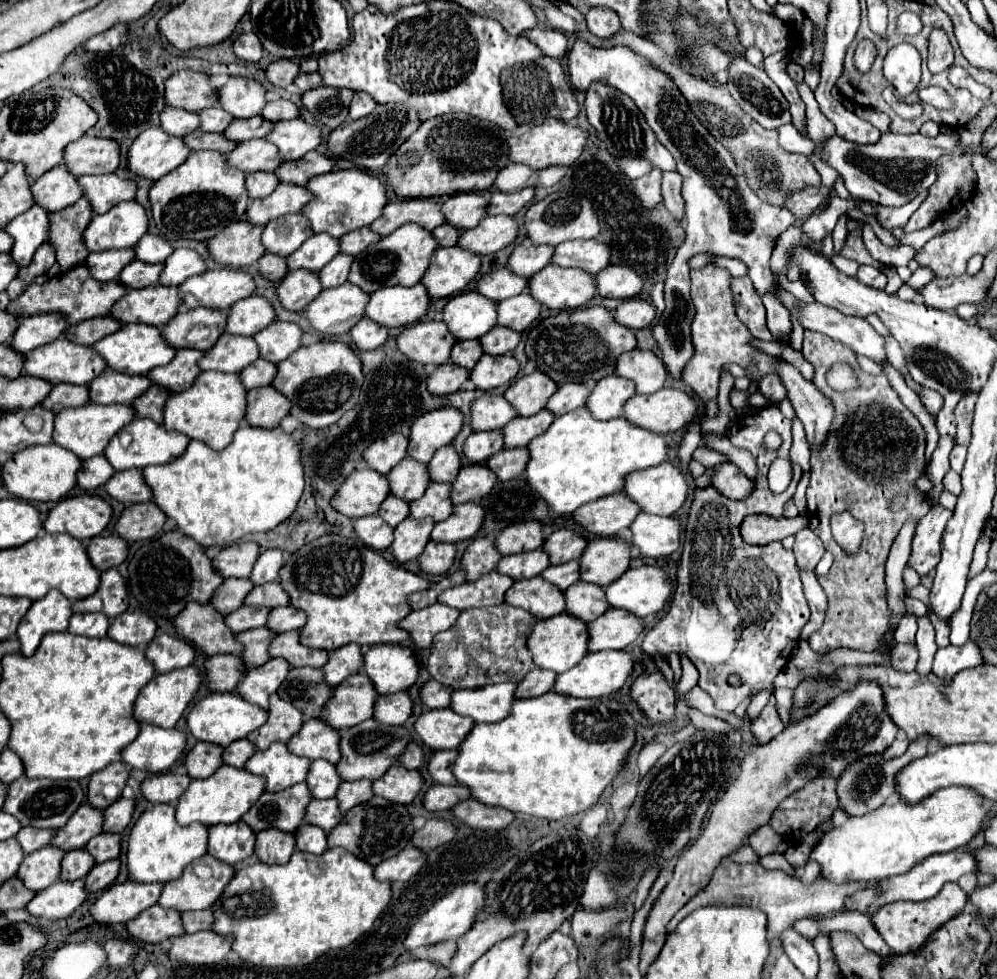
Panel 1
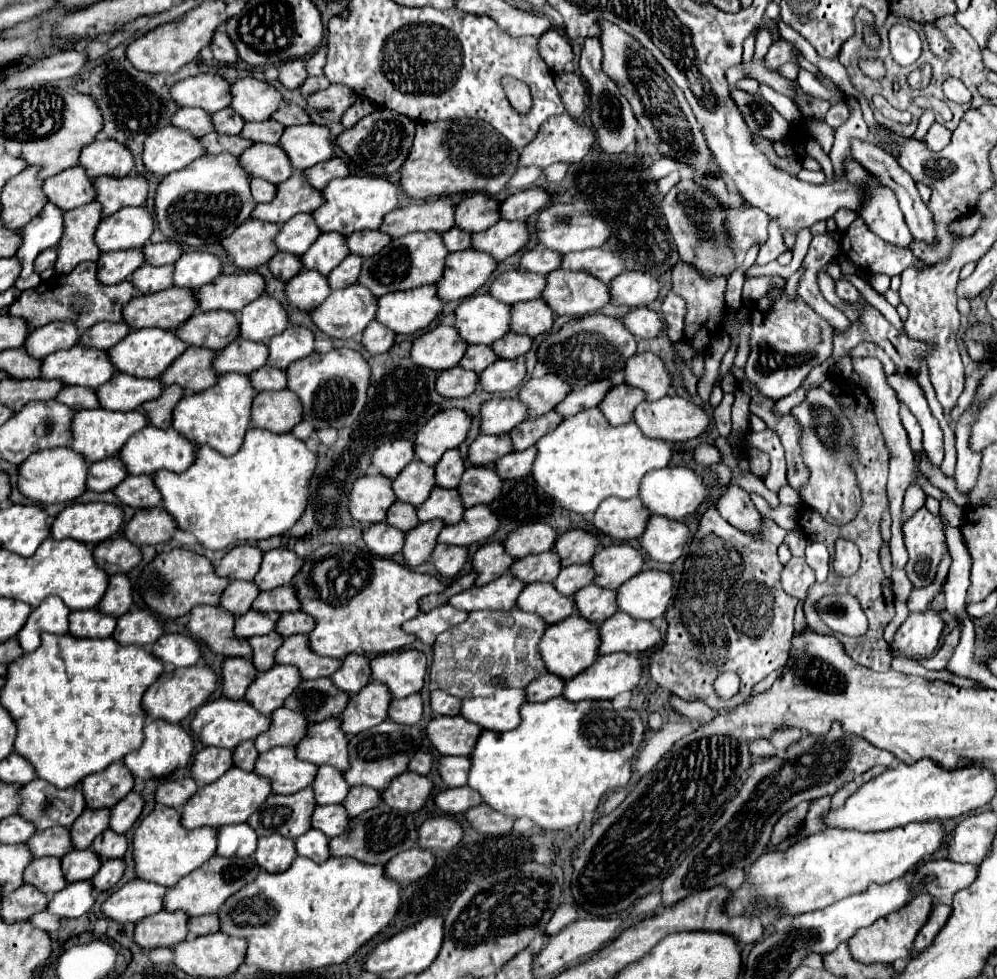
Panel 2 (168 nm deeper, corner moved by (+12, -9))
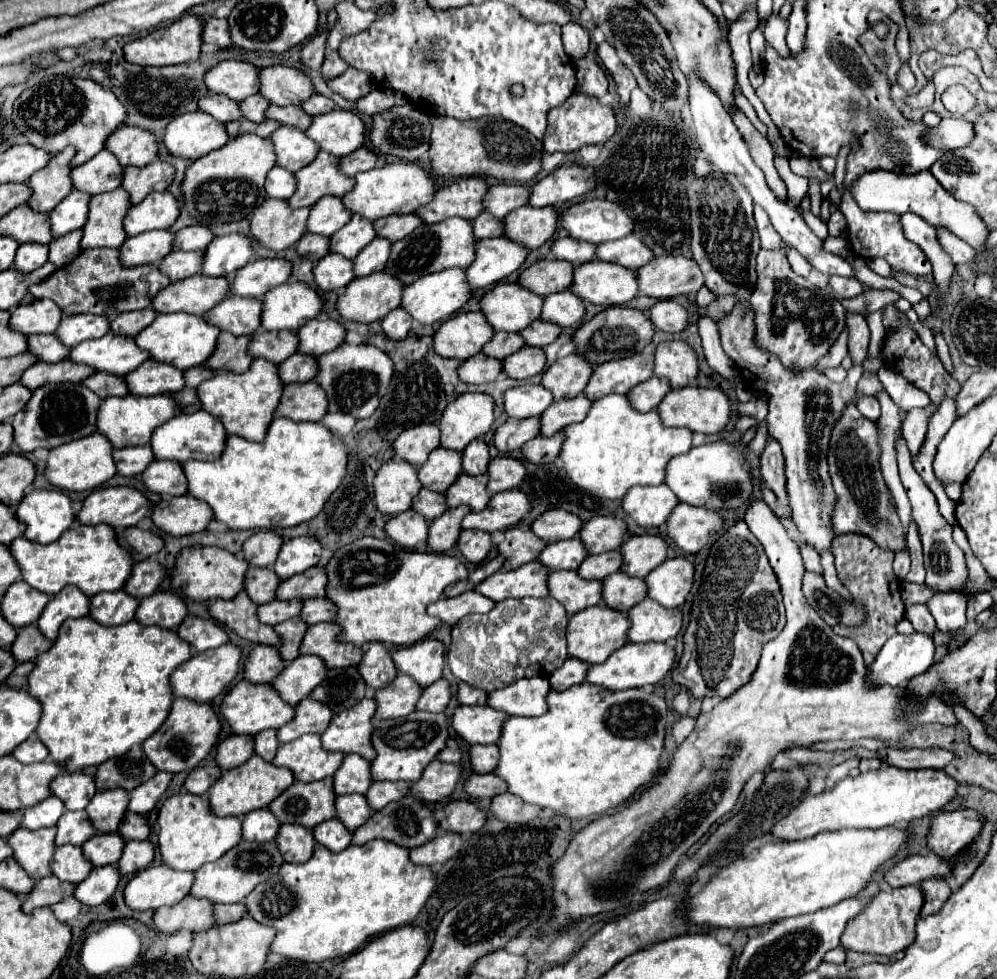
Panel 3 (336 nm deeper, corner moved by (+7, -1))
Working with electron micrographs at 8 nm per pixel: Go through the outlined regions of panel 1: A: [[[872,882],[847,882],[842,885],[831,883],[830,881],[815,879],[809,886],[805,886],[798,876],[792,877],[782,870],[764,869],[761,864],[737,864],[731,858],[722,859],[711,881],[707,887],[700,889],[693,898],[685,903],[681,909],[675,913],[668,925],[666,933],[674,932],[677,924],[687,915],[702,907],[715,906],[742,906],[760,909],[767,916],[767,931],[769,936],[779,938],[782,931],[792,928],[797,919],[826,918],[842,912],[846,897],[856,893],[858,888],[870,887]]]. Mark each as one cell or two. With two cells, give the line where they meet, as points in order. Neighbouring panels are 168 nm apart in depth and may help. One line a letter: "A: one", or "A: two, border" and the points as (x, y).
A: one

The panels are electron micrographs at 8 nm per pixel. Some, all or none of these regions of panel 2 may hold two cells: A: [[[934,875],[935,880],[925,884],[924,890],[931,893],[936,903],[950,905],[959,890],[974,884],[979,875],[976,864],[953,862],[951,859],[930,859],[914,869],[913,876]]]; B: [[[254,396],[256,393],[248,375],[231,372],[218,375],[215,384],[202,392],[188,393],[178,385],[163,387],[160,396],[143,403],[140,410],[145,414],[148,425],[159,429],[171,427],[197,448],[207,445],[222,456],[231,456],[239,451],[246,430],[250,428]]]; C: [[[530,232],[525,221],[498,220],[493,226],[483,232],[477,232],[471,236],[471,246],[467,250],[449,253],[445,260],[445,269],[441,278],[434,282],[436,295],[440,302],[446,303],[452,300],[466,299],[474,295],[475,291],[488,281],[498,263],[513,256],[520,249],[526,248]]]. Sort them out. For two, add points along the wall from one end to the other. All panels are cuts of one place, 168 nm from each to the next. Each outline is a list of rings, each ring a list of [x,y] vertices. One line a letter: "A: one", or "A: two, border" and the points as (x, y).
A: one
B: two, border (187, 392), (174, 405), (170, 426)
C: two, border (470, 247), (488, 253), (497, 263)

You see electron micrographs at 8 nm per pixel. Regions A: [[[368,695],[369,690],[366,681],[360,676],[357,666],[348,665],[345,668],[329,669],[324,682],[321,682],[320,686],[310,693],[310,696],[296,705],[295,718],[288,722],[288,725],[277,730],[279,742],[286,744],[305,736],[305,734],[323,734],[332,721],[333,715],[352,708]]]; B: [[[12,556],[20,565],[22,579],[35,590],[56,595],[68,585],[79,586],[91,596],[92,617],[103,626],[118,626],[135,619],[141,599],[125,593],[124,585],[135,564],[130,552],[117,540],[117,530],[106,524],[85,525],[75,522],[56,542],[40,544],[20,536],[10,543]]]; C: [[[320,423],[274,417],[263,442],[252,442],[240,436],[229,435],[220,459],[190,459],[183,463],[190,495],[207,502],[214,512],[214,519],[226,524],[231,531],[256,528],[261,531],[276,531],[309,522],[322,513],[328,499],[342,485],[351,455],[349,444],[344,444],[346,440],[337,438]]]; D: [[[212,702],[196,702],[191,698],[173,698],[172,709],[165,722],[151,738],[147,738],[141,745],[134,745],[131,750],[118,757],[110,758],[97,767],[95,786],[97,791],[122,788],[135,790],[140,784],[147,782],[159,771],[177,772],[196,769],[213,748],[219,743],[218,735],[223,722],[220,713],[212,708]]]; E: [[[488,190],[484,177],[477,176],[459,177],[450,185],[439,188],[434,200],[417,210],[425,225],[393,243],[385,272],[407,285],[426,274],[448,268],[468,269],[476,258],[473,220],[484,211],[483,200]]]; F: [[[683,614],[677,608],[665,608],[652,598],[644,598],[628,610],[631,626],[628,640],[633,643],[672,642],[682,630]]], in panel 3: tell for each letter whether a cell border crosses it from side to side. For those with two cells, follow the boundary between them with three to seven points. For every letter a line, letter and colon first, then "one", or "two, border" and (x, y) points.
A: two, border (309, 696), (321, 701), (333, 714)
B: two, border (122, 589), (100, 591), (91, 596)
C: one
D: two, border (141, 745), (147, 759), (158, 771)
E: two, border (472, 220), (453, 216), (442, 221), (425, 224)
F: one

